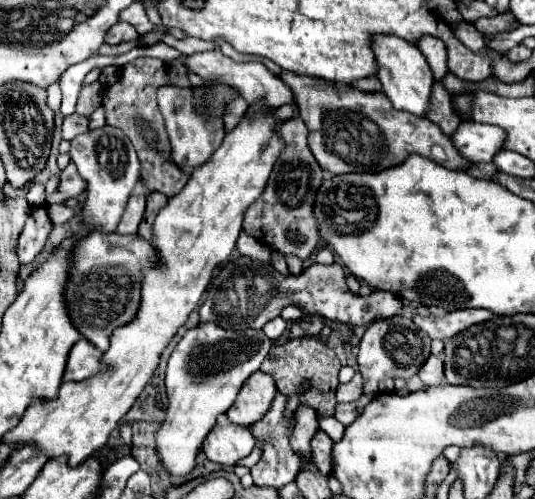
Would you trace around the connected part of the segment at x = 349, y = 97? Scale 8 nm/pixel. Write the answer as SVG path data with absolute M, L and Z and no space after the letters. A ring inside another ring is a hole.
M281 71L279 79L283 79L295 93L299 115L309 129L309 149L321 169L331 171L333 175L379 173L401 165L413 153L431 157L431 149L435 145L445 151L445 165L449 169L465 171L473 165L461 157L451 137L447 137L433 121L413 117L413 113L397 113L381 93L361 93L351 85L329 85L327 81L289 71Z

